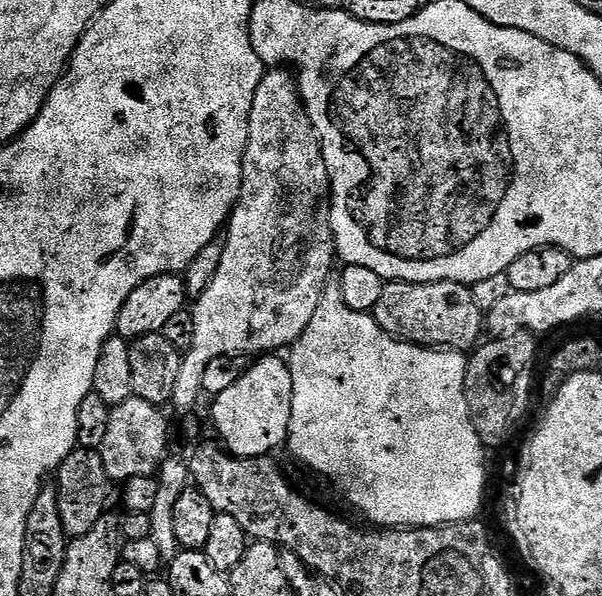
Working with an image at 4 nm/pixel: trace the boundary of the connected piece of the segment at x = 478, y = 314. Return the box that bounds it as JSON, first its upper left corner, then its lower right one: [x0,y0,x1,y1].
[372,282,484,353]

